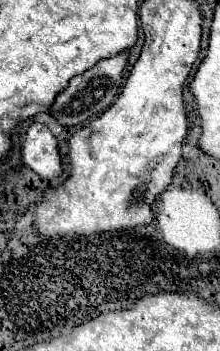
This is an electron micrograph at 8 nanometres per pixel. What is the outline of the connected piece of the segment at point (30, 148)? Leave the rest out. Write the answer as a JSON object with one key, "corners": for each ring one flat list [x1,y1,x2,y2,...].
{"corners":[[33,121,29,125,21,155,25,165,43,179,55,179,63,173,57,139,43,123]]}

